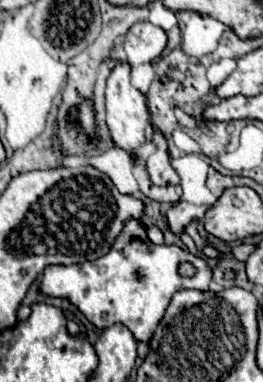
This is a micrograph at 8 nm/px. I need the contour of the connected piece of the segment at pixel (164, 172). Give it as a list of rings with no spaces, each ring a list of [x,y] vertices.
[[[154,131],[152,139],[154,139],[158,151],[148,157],[150,181],[154,185],[178,185],[180,177],[178,177],[178,173],[172,169],[172,165],[168,161],[168,147],[166,147],[164,135],[160,131]]]

